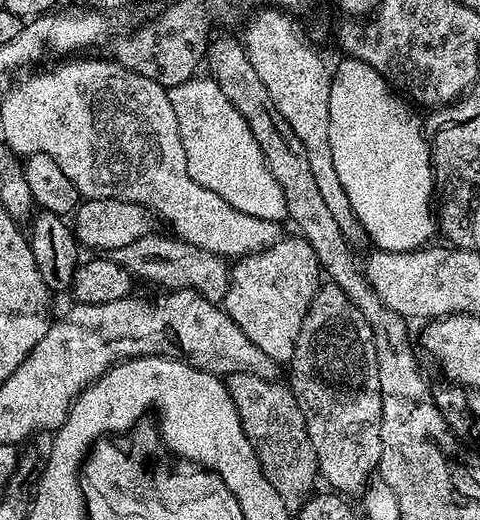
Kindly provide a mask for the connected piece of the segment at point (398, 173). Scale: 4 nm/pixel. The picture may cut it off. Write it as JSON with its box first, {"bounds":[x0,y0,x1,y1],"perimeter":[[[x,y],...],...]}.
{"bounds":[329,57,437,251],"perimeter":[[[350,57],[344,58],[344,63],[340,65],[339,68],[334,68],[332,77],[331,77],[331,88],[329,89],[329,149],[333,149],[333,169],[337,169],[337,178],[340,179],[341,185],[345,189],[345,197],[349,197],[349,205],[353,209],[353,213],[355,214],[355,222],[359,224],[362,234],[364,236],[368,235],[369,238],[372,239],[374,246],[381,251],[418,251],[428,246],[432,242],[431,239],[434,235],[437,235],[437,219],[436,216],[433,214],[433,192],[435,189],[435,177],[433,174],[433,168],[431,166],[431,143],[429,142],[428,136],[427,139],[423,136],[423,127],[425,131],[425,123],[418,119],[415,116],[416,108],[412,106],[410,102],[406,98],[400,97],[396,92],[393,90],[390,83],[387,80],[381,77],[381,73],[377,73],[377,69],[373,69],[369,65],[365,65],[365,61],[361,61],[360,59],[353,59]]]}

